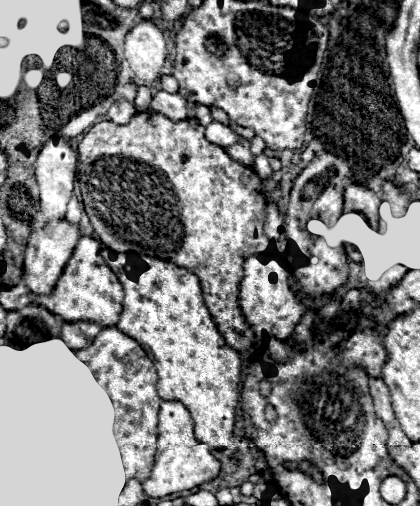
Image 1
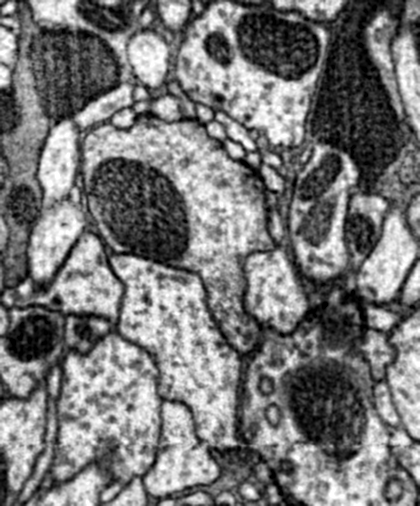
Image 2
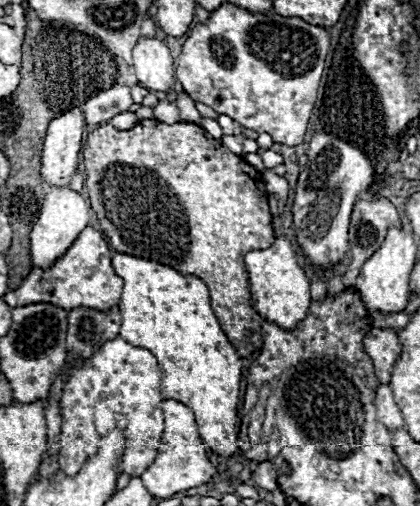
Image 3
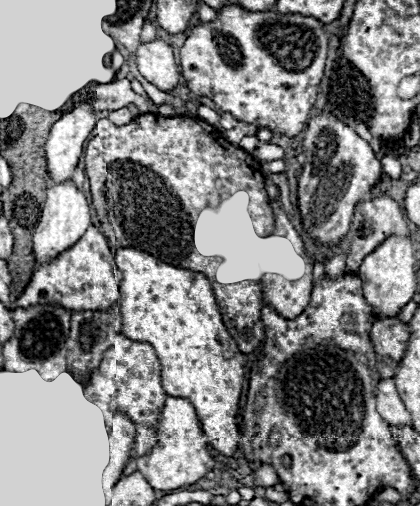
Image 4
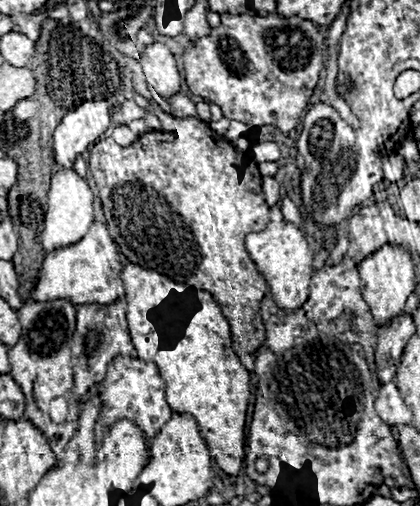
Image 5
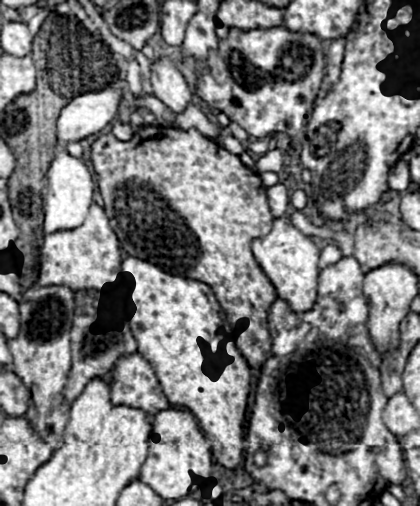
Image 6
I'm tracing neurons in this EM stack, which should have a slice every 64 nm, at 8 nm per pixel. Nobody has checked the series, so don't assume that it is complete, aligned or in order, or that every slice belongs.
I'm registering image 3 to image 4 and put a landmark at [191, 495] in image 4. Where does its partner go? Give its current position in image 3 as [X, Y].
[191, 502]

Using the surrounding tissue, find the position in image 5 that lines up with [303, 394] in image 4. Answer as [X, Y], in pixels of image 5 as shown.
[300, 393]

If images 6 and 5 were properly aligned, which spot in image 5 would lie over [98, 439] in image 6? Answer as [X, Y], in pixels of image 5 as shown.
[101, 447]

